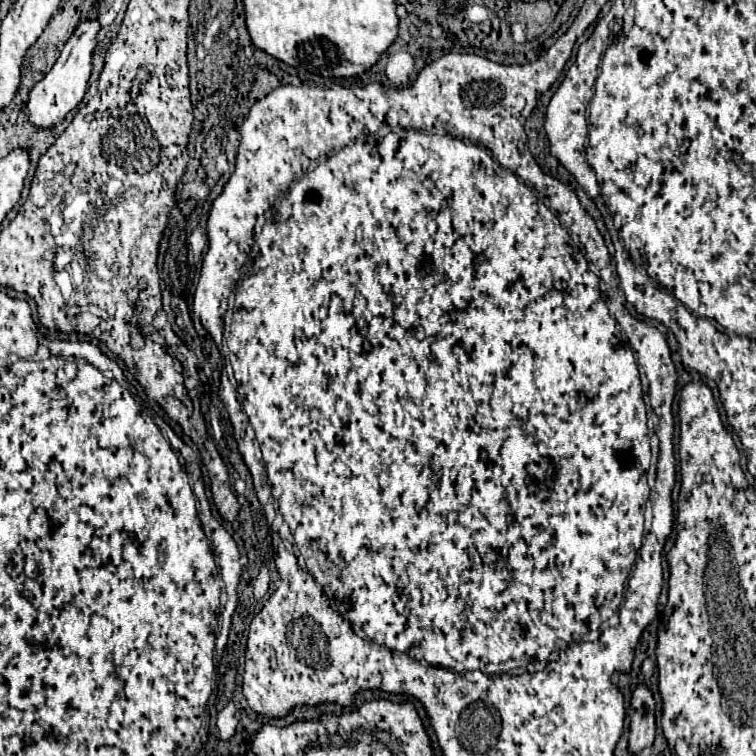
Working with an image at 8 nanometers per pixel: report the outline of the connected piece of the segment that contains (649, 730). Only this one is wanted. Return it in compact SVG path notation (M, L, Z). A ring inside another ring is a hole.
M640 683L634 693L632 693L632 701L630 701L630 743L628 743L628 749L630 753L640 753L644 747L650 747L652 741L654 741L654 735L656 735L656 701L654 701L654 695L650 691L648 685Z

